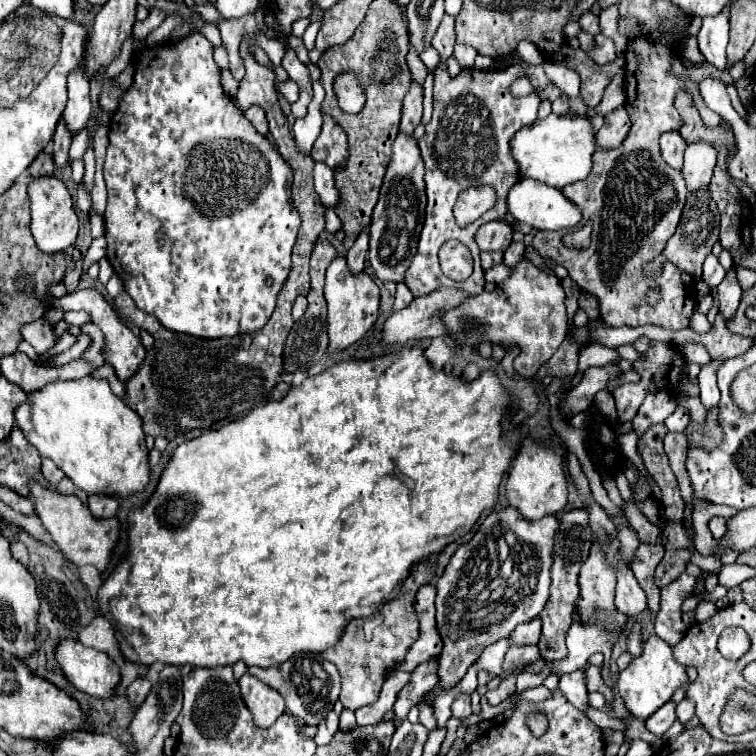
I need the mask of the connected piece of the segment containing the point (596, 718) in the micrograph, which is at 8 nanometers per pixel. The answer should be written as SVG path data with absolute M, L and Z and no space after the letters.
M591 710L591 712L587 712L587 716L589 716L589 720L591 722L595 722L599 728L609 728L609 730L619 730L619 732L623 732L625 734L625 724L623 722L617 722L615 718L609 718L603 710Z

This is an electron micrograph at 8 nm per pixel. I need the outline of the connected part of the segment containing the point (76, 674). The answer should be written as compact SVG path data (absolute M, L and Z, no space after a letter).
M63 640L59 644L57 660L77 690L93 698L115 696L115 688L121 682L121 672L105 652L85 648L79 640Z

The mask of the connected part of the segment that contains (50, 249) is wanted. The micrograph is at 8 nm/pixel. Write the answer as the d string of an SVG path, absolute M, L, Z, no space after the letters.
M43 176L43 180L31 180L29 182L29 198L31 198L31 234L35 238L35 244L41 252L53 254L53 252L65 252L77 238L79 220L73 208L73 200L65 188L65 184L53 176Z

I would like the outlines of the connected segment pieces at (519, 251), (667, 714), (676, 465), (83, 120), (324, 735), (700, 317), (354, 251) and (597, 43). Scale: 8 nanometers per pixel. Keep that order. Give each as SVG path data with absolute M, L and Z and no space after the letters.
M511 242L511 246L503 252L503 264L505 266L519 264L519 260L523 260L523 250L525 250L523 242Z
M669 700L667 704L663 704L651 718L645 720L647 730L653 732L653 734L657 734L657 736L663 736L663 734L669 730L669 726L677 720L677 716L675 716L675 706L677 706L677 704L675 704L673 700Z
M667 432L665 436L665 452L669 456L669 464L677 476L679 482L679 490L685 502L691 502L691 482L687 480L687 470L683 468L683 460L687 458L687 436L675 434L675 432Z
M83 68L71 72L69 76L69 102L63 110L63 122L71 136L87 128L91 116L91 100L89 100L89 80L83 76Z
M331 710L331 712L321 720L321 724L317 726L317 734L315 734L317 746L329 744L331 738L335 736L335 732L337 732L337 726L339 726L339 716Z
M695 312L693 314L693 318L691 318L691 326L689 326L693 332L697 332L697 334L705 334L705 332L709 332L711 330L711 322L707 320L707 316L705 314L699 314L699 312Z
M367 230L361 232L361 236L355 240L353 248L347 252L347 266L351 270L351 274L359 274L365 266L365 256L367 256L367 248L369 248L369 240L367 240Z
M595 34L595 36L593 36L593 48L591 48L587 54L589 54L589 58L591 58L595 64L599 64L599 66L613 62L613 60L615 60L613 40L609 40L609 38L601 36L601 34Z

